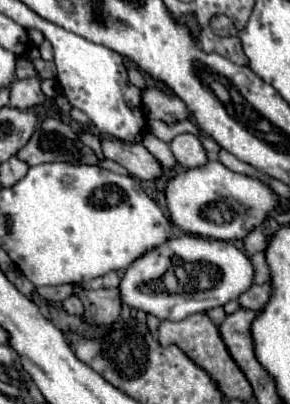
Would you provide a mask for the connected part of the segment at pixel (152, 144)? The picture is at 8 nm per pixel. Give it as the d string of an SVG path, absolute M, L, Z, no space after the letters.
M145 134L143 146L145 146L145 148L163 164L163 166L167 166L167 168L175 168L175 166L177 166L177 160L175 160L171 148L169 148L163 140L155 138L153 134Z

